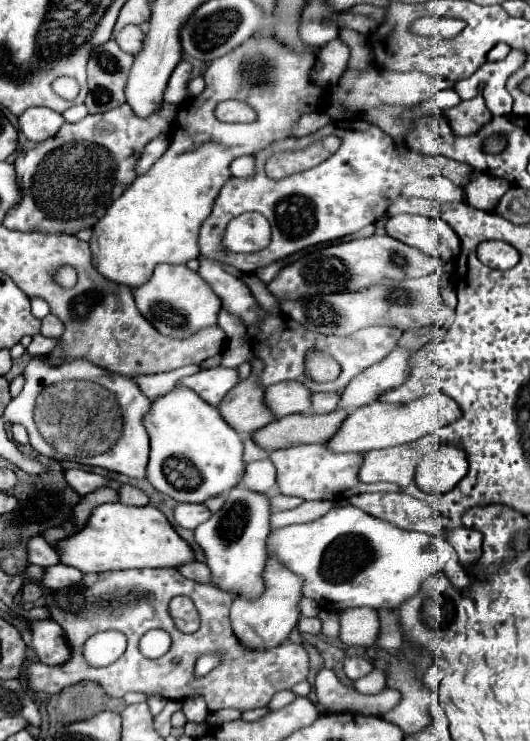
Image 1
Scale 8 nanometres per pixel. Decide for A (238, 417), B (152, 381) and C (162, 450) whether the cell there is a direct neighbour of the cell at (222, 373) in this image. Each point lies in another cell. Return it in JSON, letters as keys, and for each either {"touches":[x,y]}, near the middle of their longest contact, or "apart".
{"A":{"touches":[227,392]},"B":{"touches":[185,376]},"C":{"touches":[197,394]}}

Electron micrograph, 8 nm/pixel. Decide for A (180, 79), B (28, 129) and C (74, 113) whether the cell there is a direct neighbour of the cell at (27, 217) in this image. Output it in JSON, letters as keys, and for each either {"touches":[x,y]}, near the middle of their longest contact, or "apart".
{"A":{"touches":[172,102]},"B":{"touches":[46,138]},"C":{"touches":[78,121]}}

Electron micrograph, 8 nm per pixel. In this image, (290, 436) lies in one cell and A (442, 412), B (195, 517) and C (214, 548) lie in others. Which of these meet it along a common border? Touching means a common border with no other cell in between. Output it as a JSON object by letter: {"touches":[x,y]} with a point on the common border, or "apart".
{"A":{"touches":[337,428]},"B":"apart","C":"apart"}

